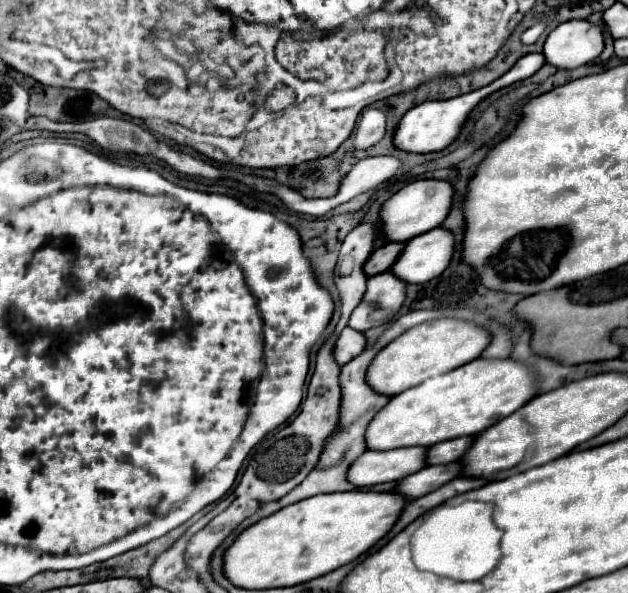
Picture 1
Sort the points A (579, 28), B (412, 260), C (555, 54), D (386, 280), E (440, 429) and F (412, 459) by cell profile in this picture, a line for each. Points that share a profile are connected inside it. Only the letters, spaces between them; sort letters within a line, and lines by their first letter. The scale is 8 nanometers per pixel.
A C
B
D
E
F

